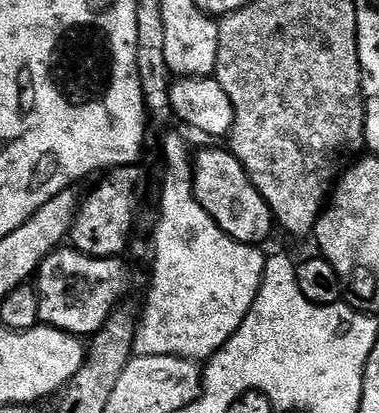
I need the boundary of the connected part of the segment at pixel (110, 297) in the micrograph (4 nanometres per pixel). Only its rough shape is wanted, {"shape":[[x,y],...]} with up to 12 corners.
{"shape":[[51,253],[34,281],[45,326],[91,338],[128,289],[116,259]]}

